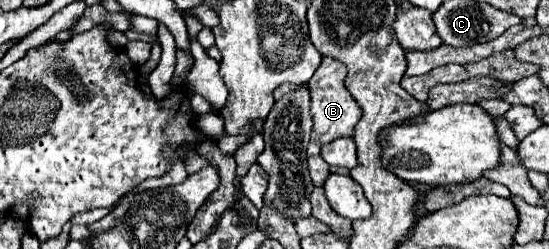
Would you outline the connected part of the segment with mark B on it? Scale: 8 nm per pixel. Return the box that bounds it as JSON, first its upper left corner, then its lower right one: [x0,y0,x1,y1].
[308,58,362,156]

